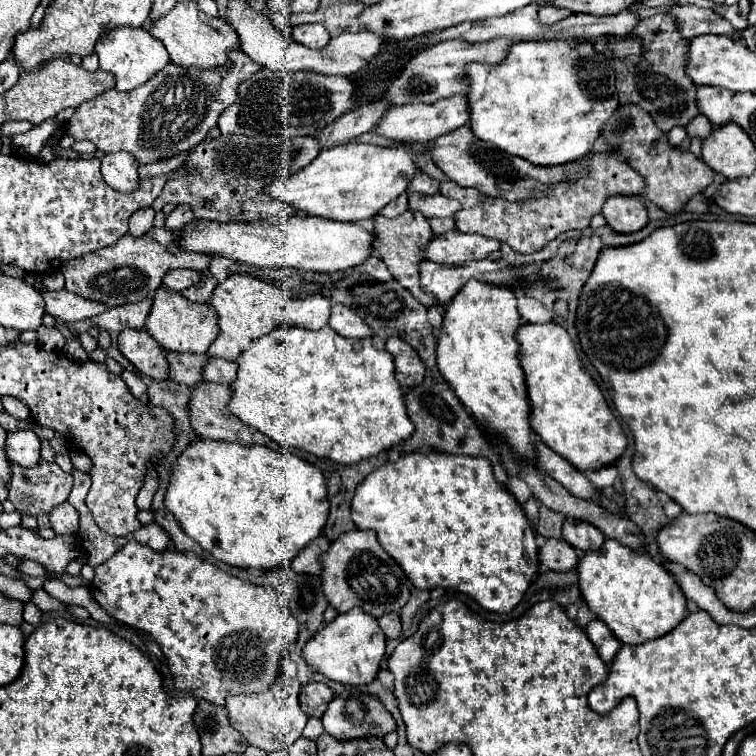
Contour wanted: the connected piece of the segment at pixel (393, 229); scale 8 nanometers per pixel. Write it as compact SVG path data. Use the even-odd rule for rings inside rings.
M405 211L399 217L375 217L375 231L373 231L373 249L375 255L379 255L387 269L391 271L391 275L397 277L407 277L407 275L419 275L417 271L417 263L421 263L425 257L421 255L421 247L425 247L425 243L429 241L429 237L433 237L429 221L419 213L419 211Z

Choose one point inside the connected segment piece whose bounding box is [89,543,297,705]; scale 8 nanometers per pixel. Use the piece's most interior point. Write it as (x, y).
(222, 636)

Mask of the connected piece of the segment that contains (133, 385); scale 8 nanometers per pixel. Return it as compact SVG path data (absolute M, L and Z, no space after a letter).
M123 371L123 381L127 383L127 387L129 387L129 391L137 397L137 399L143 399L143 395L147 393L147 387L145 387L145 383L141 383L141 379L135 375L135 373L131 373L131 371Z

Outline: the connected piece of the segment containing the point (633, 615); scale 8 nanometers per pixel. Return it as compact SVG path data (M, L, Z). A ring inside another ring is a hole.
M605 539L603 547L597 551L587 551L577 565L577 573L585 603L601 621L605 621L621 643L639 645L663 637L687 615L685 595L663 565L615 539Z

